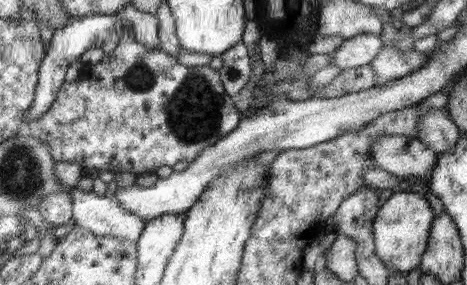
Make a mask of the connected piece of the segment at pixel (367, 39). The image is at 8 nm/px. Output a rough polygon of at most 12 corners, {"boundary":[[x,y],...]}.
{"boundary":[[364,33],[344,39],[332,65],[344,70],[370,65],[385,43]]}

